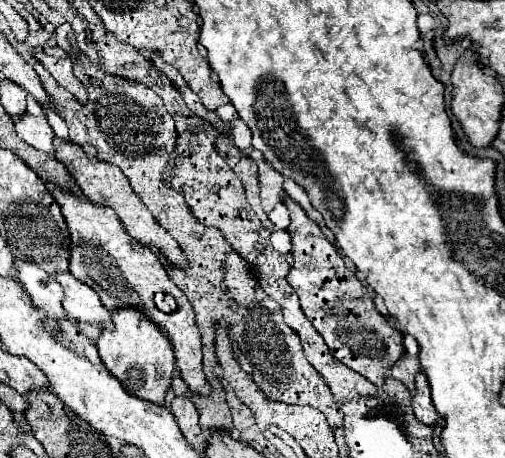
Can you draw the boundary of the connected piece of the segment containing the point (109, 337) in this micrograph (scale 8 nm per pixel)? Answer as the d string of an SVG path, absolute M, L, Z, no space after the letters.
M118 309L112 313L112 321L114 331L102 329L102 335L96 341L102 363L130 395L164 405L164 397L172 385L174 373L174 353L170 341L136 309Z

